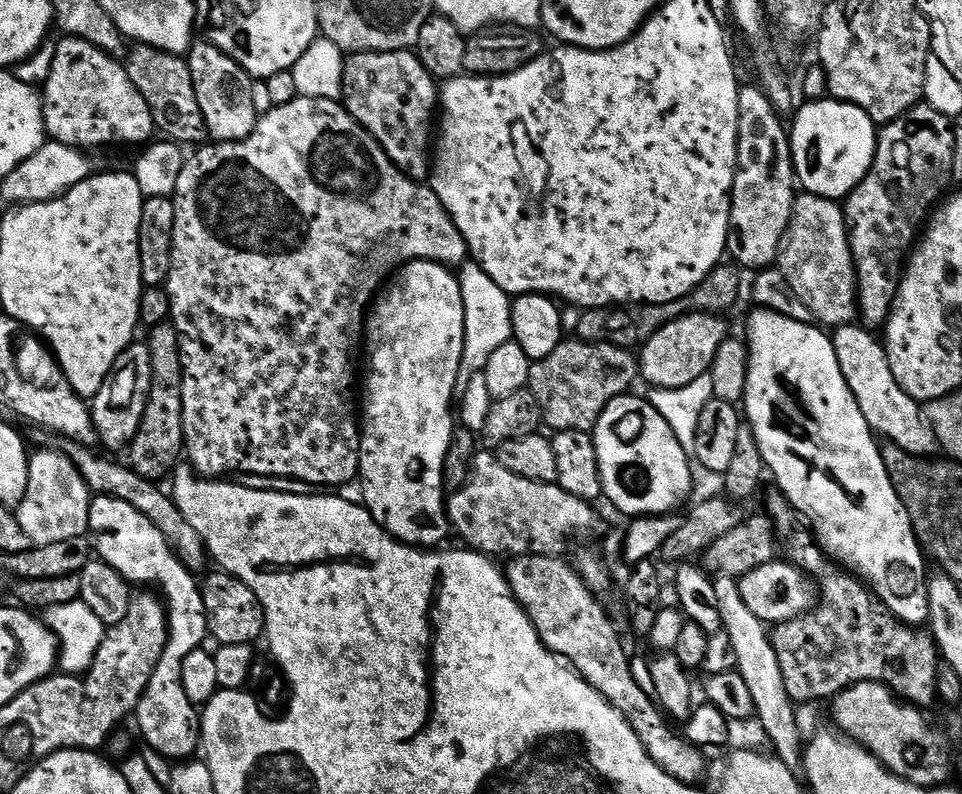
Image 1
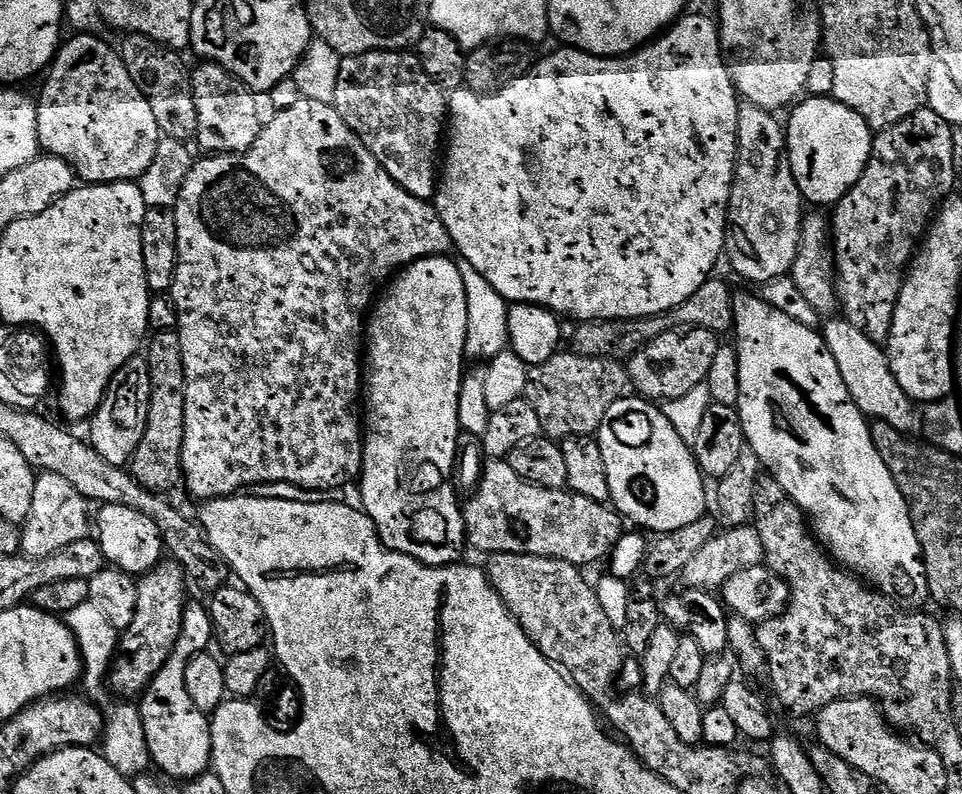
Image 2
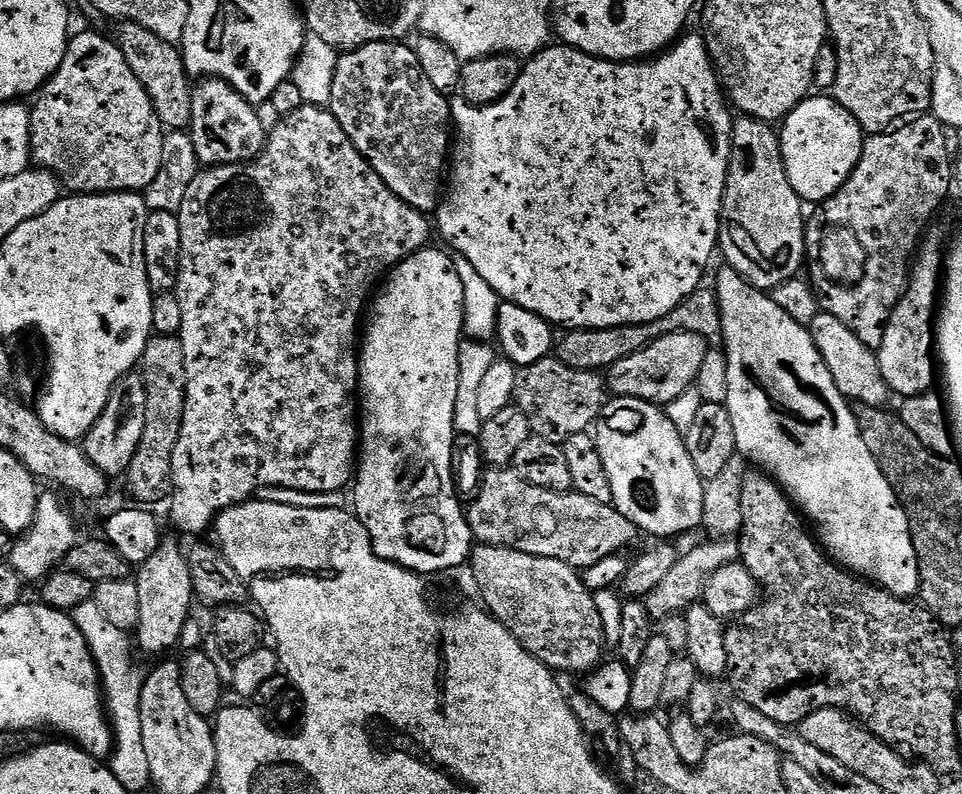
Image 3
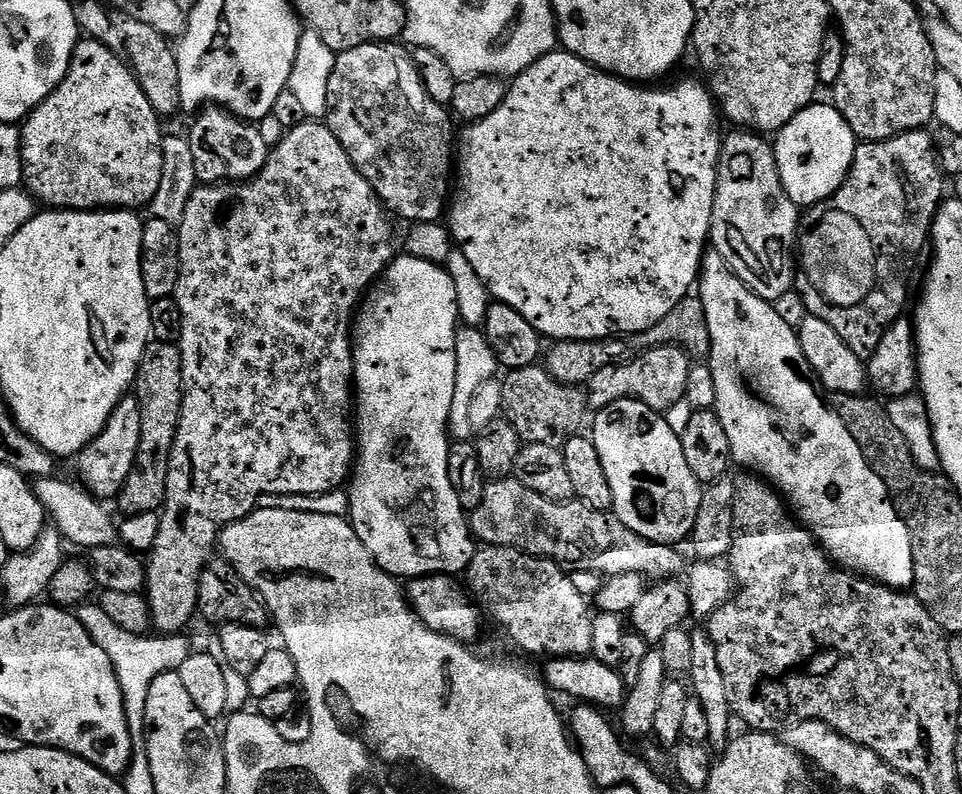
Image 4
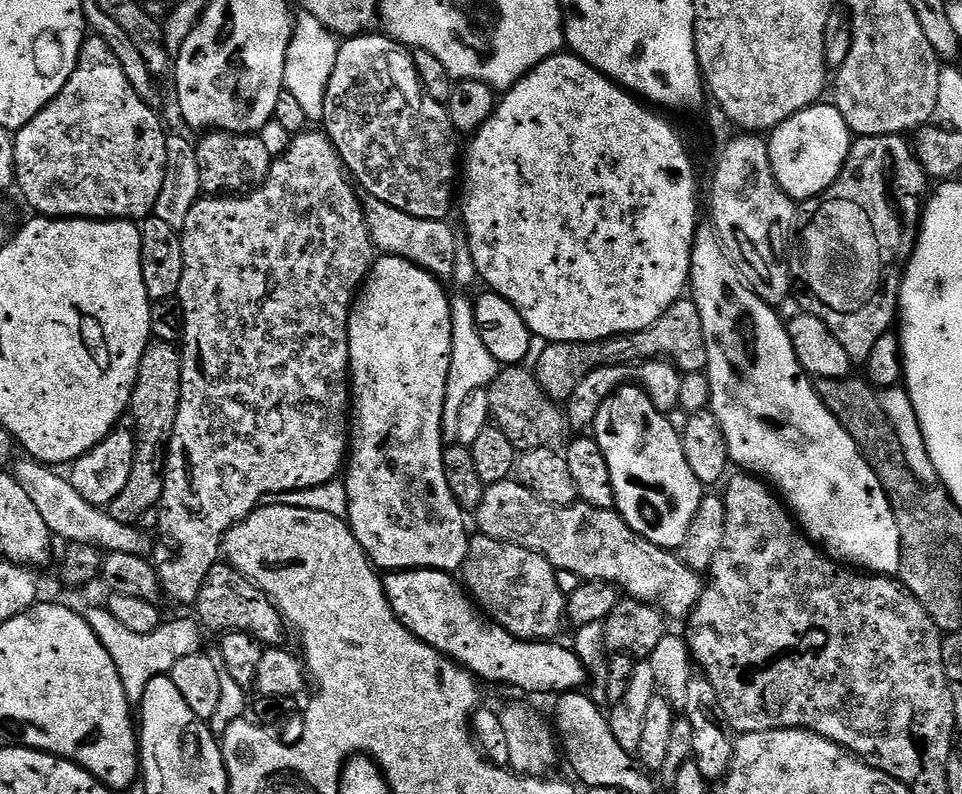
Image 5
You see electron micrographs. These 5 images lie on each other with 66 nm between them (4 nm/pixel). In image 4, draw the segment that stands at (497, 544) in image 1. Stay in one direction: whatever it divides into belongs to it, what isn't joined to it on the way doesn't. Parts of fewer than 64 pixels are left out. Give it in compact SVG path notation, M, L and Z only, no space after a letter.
M496 478L485 483L482 502L470 512L470 531L484 544L527 550L561 566L603 574L605 577L636 572L657 582L679 577L684 560L671 544L656 544L634 534L615 515L591 508L578 499L551 500L522 486L515 478Z

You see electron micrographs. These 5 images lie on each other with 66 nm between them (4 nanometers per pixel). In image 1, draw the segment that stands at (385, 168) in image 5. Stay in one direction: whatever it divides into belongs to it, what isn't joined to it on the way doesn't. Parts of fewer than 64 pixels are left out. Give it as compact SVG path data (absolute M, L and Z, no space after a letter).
M415 51L358 52L349 55L344 62L342 103L409 178L417 182L429 179L434 163L438 84L426 66L422 66Z

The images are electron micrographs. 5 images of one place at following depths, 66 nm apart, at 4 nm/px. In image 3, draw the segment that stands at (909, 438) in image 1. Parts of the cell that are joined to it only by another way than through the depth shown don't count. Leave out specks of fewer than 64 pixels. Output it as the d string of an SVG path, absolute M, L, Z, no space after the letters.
M820 310L811 322L810 331L814 338L814 346L818 346L818 354L822 354L830 374L834 374L838 390L847 400L875 408L885 407L889 403L887 400L890 399L890 393L882 378L875 351L867 348L858 338L858 334L850 330L850 326L842 326L838 318Z

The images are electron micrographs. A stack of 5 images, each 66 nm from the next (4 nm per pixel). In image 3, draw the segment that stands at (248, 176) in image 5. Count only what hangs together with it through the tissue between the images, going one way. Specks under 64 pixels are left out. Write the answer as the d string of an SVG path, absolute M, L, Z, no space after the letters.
M204 78L192 88L192 121L187 131L194 142L194 154L204 166L242 164L256 159L266 139L266 127L260 121L257 105L250 103L234 86L224 80Z

